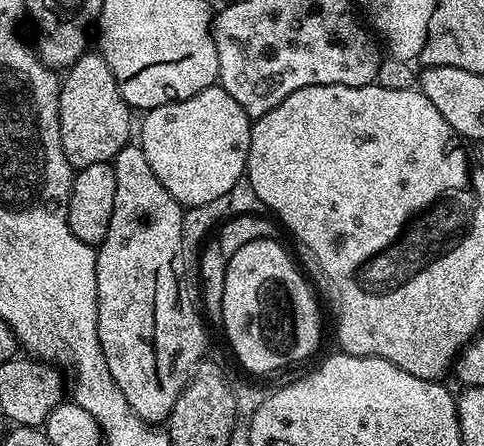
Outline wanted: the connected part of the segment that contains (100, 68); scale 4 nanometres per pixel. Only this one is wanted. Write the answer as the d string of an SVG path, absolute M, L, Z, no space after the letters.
M86 51L76 59L74 65L65 70L58 91L58 110L60 111L60 143L64 147L64 155L68 159L68 163L75 170L101 161L113 162L115 155L124 146L131 144L130 116L132 116L132 110L120 95L120 87L112 75L108 63L97 51Z

